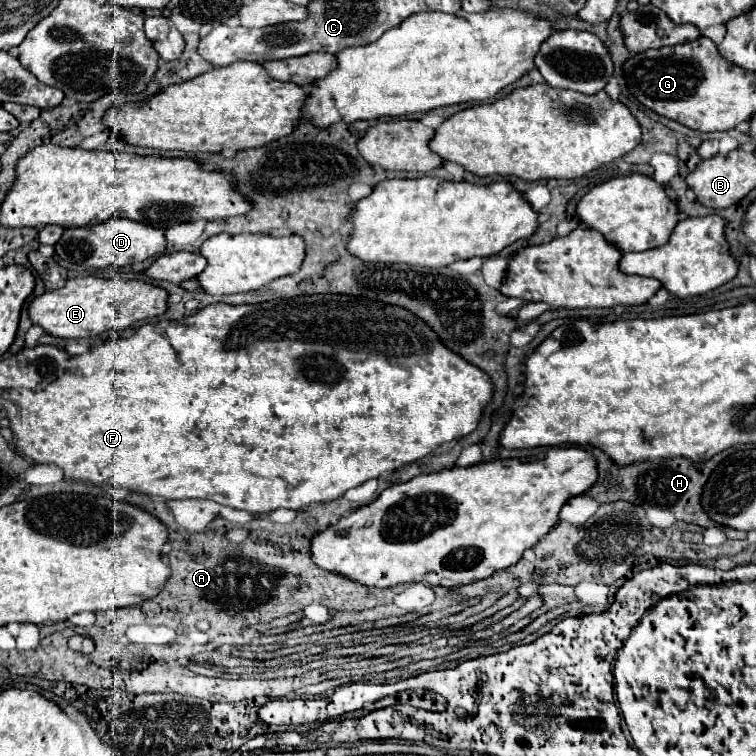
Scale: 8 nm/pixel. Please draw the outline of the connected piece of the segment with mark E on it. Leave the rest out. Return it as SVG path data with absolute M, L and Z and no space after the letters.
M77 277L67 279L61 289L45 291L27 307L33 325L39 325L45 333L65 339L93 337L103 331L123 331L131 323L151 319L167 309L167 293L161 287L153 287L141 281L121 281L119 277Z

